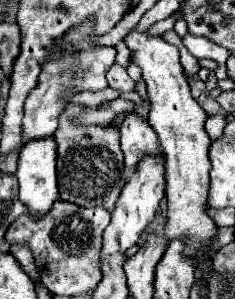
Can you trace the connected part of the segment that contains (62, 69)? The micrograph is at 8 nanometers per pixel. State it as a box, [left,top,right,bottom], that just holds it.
[23,22,115,142]

